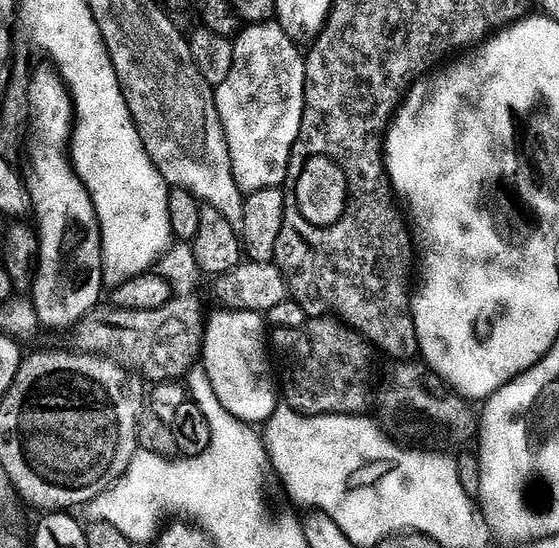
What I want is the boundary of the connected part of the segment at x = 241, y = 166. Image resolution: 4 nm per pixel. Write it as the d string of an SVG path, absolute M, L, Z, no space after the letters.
M255 24L245 29L233 42L234 57L229 76L216 87L214 93L216 115L221 118L227 146L231 152L231 170L241 191L252 194L268 187L273 172L273 164L267 158L257 159L261 150L258 147L270 140L285 105L280 101L277 82L273 78L276 59L272 56L270 39L274 27Z

